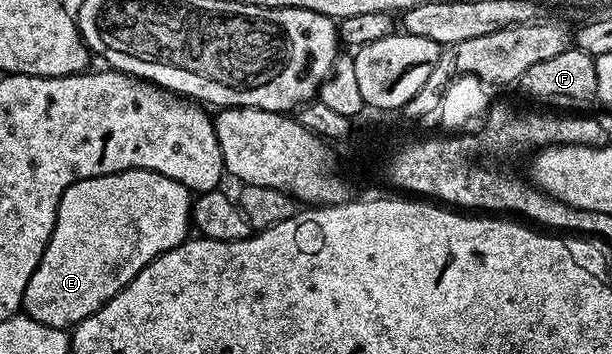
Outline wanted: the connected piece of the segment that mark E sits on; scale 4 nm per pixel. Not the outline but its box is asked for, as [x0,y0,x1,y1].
[23,167,194,329]

